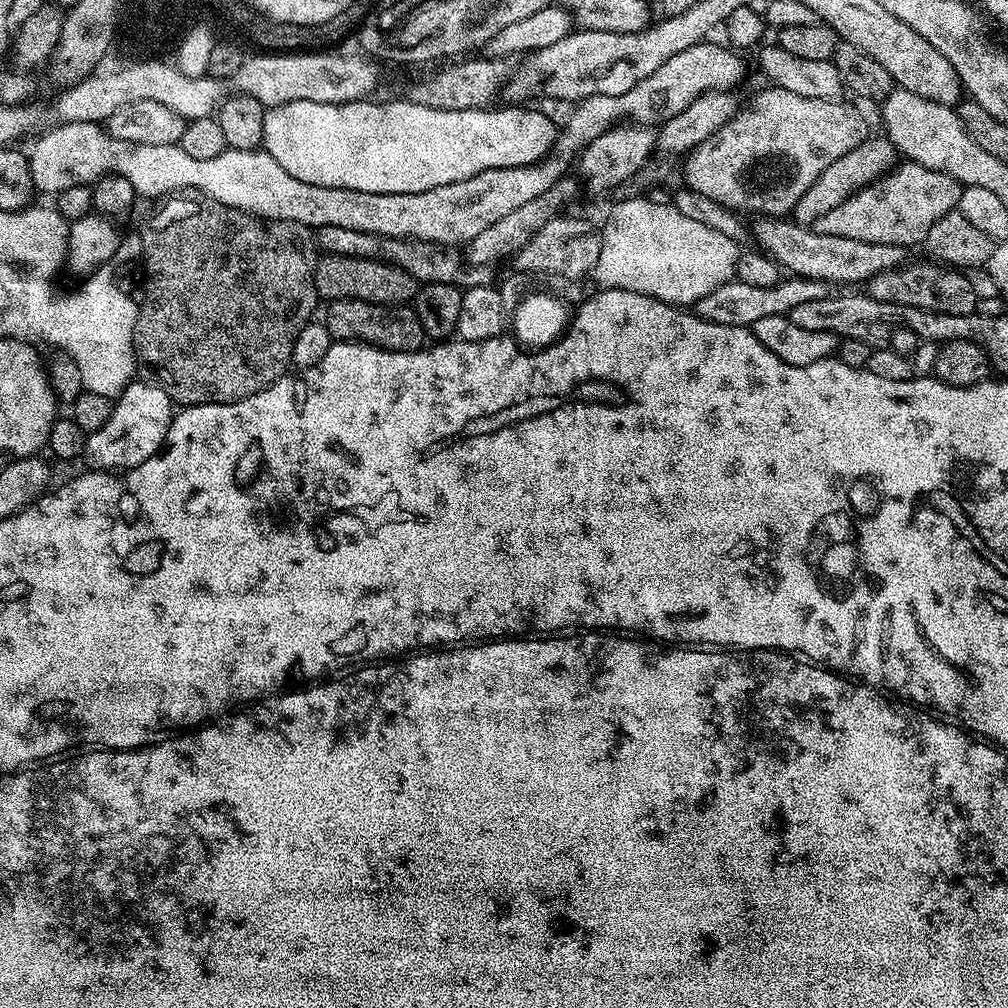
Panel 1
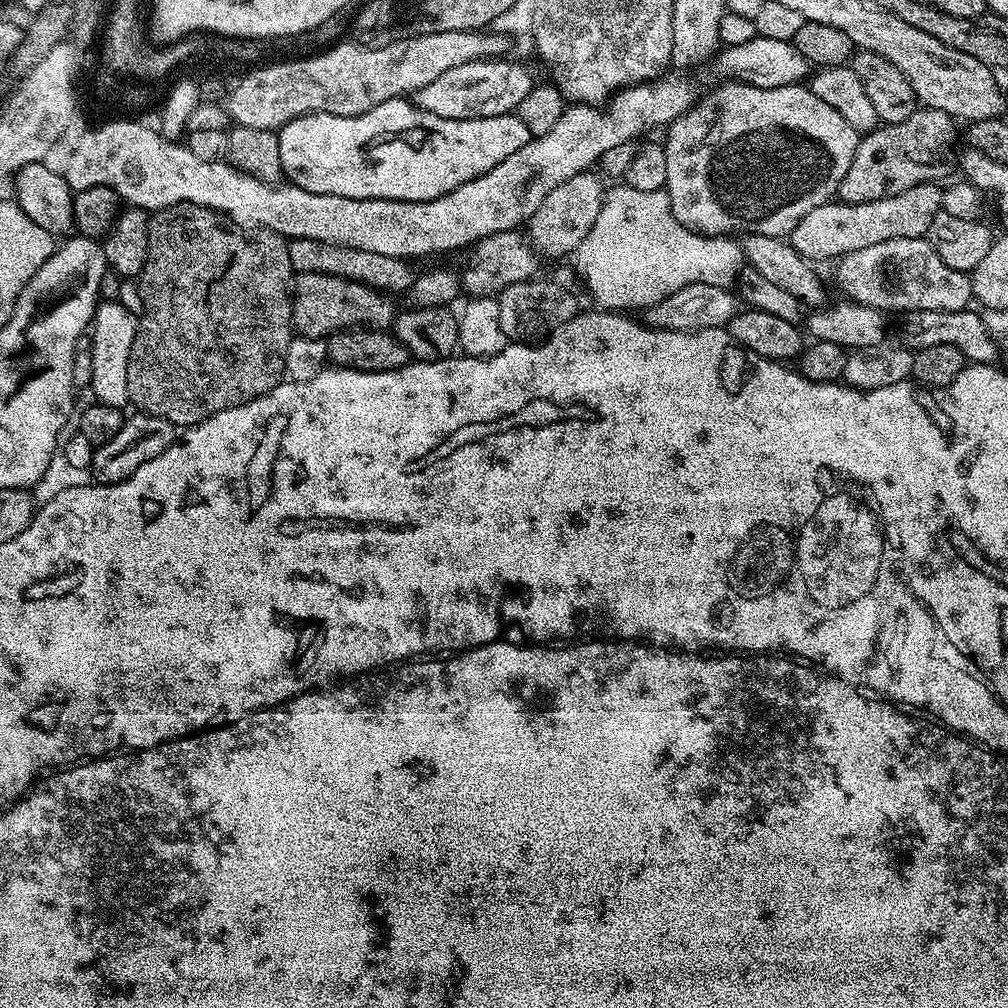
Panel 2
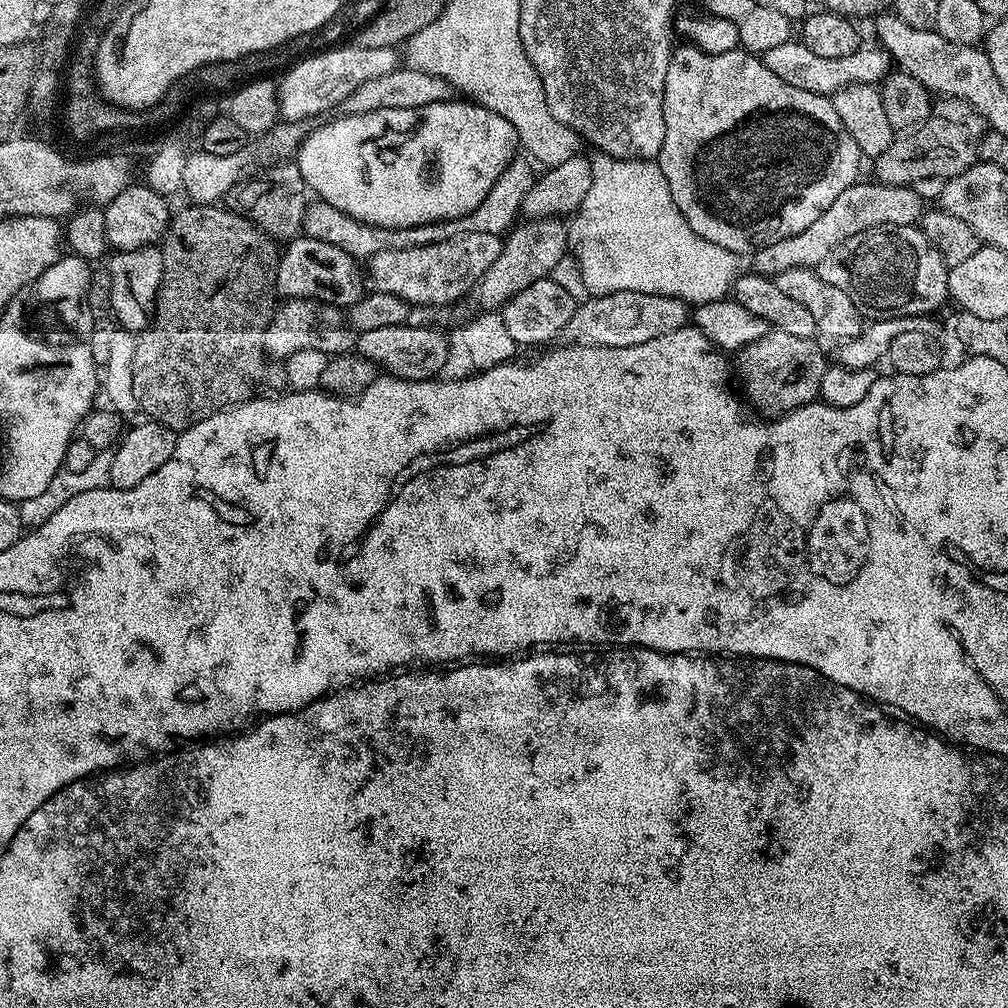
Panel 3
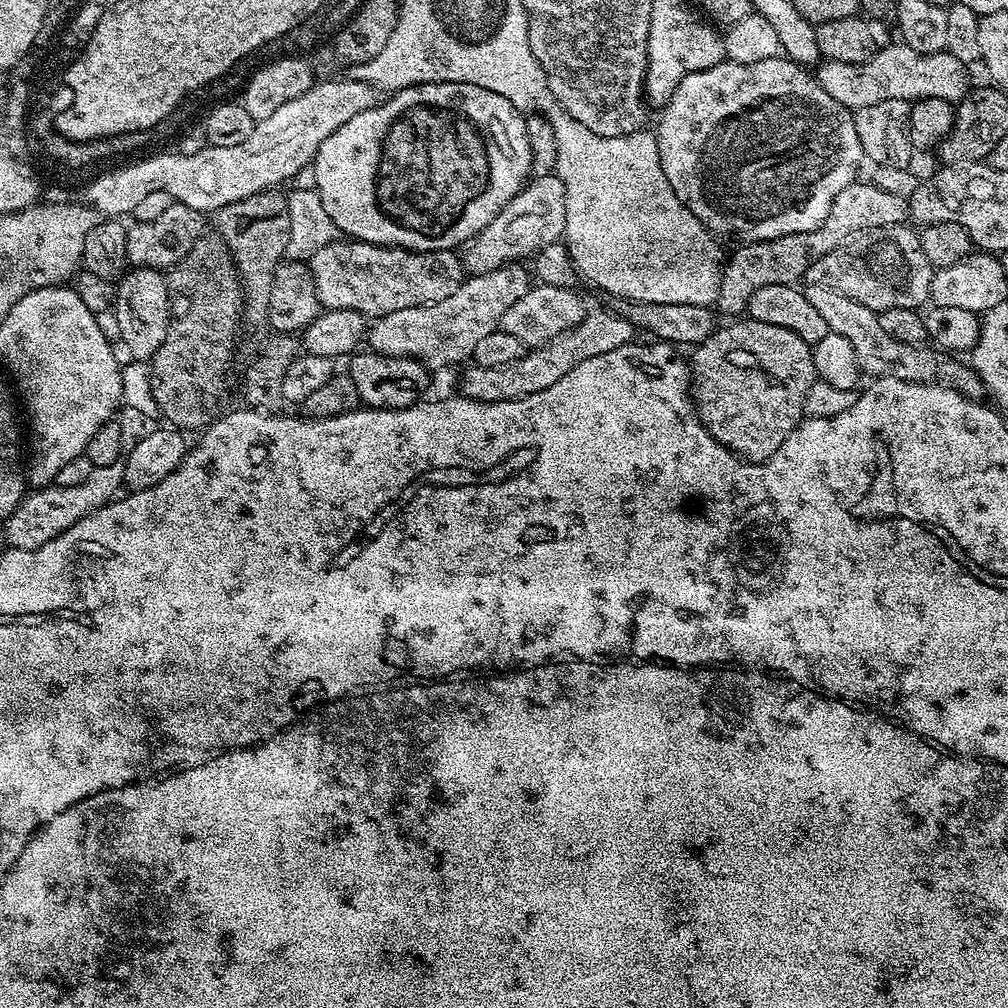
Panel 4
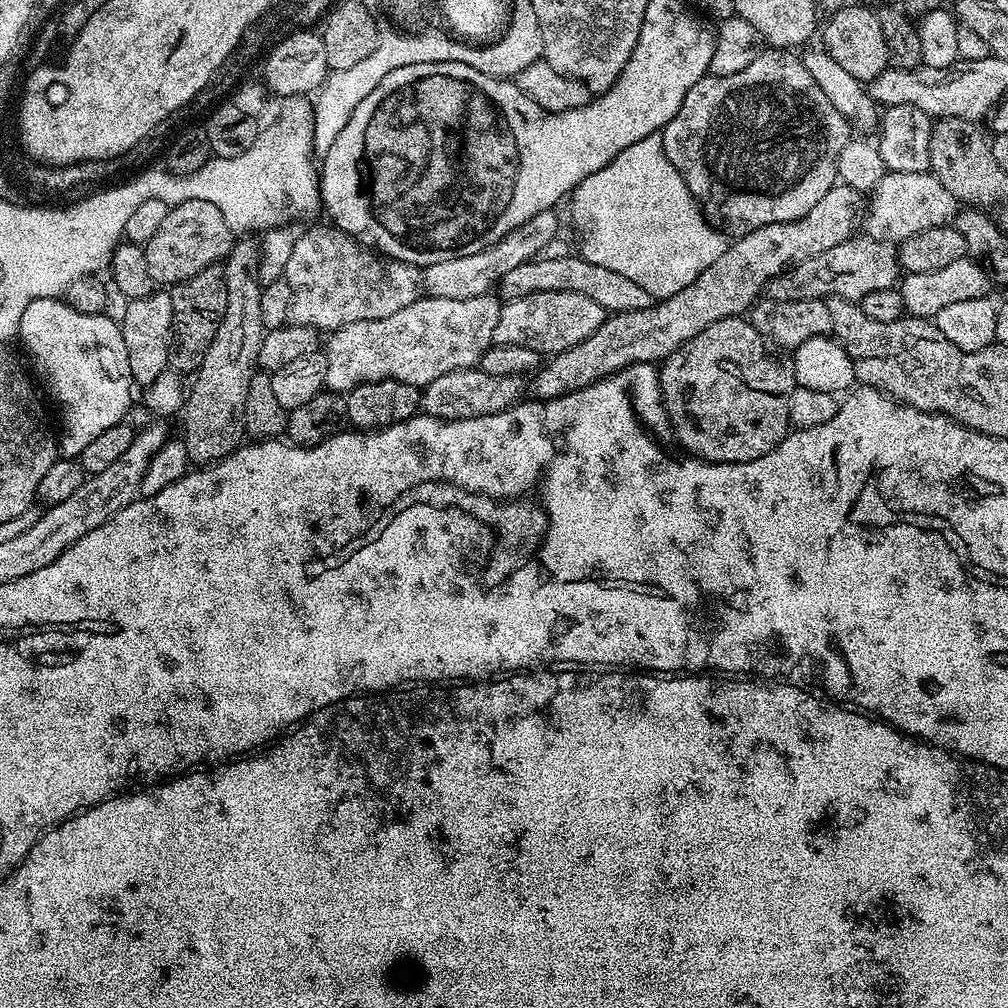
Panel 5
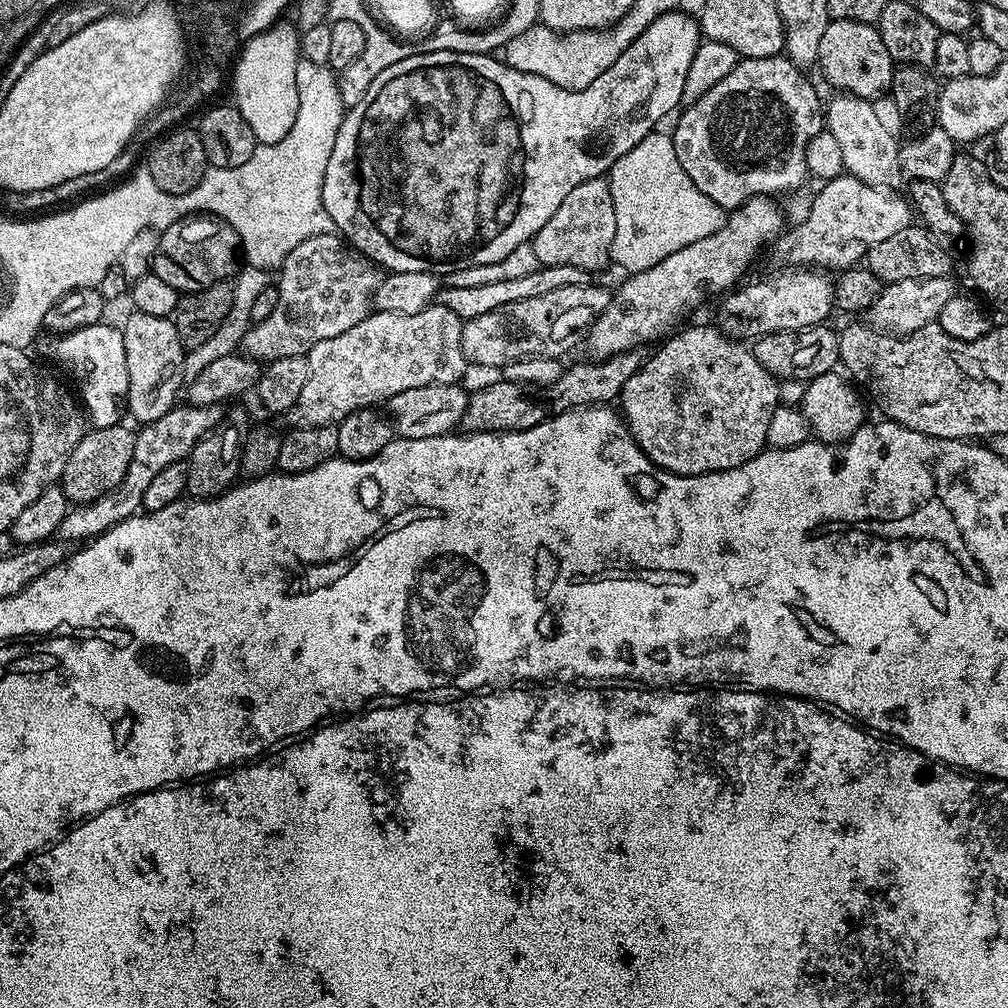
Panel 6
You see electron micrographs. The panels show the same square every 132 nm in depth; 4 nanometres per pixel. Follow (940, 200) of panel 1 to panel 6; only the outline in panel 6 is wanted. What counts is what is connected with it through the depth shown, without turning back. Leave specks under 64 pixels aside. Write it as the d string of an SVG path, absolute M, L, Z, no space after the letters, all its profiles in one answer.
M633 350L614 354L605 360L592 360L588 364L565 367L562 378L548 388L537 388L531 384L519 384L497 378L493 384L473 391L468 397L468 409L462 414L460 428L469 432L517 432L530 426L538 426L549 416L569 412L571 408L595 408L608 406L619 397L622 386L630 382L630 374L640 369L642 356Z

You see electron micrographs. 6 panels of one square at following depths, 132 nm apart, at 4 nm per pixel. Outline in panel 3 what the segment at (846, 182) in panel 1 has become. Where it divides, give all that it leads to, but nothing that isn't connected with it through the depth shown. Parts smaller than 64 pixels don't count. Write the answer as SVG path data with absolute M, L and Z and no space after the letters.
M941 97L919 127L895 137L887 150L875 157L875 179L882 184L912 186L919 178L957 176L977 163L981 138L987 130L984 118L965 99Z

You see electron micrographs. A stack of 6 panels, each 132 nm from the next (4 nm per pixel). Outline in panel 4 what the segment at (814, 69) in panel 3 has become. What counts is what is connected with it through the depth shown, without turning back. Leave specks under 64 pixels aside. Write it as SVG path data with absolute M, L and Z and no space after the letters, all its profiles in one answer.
M895 42L877 47L876 53L864 64L847 64L824 60L815 69L816 81L834 98L834 102L843 108L855 110L869 108L878 102L886 102L890 98L898 98L915 102L926 98L942 98L959 102L970 91L968 84L969 69L954 54L948 51L939 52L933 56L918 54L918 50L910 50L903 42Z

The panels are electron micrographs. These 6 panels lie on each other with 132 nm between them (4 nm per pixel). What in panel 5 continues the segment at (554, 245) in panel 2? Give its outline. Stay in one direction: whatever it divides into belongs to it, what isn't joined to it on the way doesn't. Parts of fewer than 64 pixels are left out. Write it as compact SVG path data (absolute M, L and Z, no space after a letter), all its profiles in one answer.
M425 295L406 310L390 318L350 322L327 337L323 349L326 358L325 389L346 394L366 382L397 380L423 389L434 378L450 370L477 367L482 354L492 344L494 326L498 324L501 301L495 295L478 298L434 298Z

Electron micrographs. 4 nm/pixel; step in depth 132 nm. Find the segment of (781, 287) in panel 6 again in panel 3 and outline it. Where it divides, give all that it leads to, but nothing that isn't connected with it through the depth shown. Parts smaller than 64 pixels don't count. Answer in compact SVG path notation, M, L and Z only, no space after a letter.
M916 224L910 226L890 226L866 230L862 234L854 234L854 238L846 238L814 271L822 278L822 282L830 282L830 286L838 286L845 294L850 294L850 302L860 311L861 317L869 321L902 318L935 313L949 303L948 270L938 250L926 238L926 234Z

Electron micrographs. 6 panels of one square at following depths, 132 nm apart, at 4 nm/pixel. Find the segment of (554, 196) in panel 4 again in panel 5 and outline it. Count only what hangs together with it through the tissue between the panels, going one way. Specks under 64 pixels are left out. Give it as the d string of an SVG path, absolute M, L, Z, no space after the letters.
M551 209L540 211L486 250L425 265L421 271L421 289L434 298L478 298L491 293L507 271L514 270L524 261L535 259L548 242L557 239L559 232L556 214Z

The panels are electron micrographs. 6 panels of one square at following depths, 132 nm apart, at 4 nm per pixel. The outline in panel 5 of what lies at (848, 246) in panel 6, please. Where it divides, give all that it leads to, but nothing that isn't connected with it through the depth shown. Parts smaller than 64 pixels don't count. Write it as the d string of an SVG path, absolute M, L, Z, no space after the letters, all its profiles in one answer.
M931 171L915 172L914 174L888 172L872 189L870 199L872 201L869 204L867 201L866 204L866 215L862 220L862 228L867 235L876 240L899 242L918 234L922 230L943 228L958 211L958 201L950 194L950 190L946 190L946 186L942 186L942 182L938 182L938 178L933 176Z

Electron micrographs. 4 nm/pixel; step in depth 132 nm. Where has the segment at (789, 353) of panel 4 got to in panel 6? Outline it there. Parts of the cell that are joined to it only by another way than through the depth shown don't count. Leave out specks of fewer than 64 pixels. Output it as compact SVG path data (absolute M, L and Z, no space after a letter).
M696 324L693 328L681 327L673 331L659 345L661 348L649 360L647 357L637 372L630 374L630 382L622 386L618 397L622 419L636 439L637 446L659 468L679 476L725 472L742 466L742 462L750 462L750 458L764 451L770 418L781 405L781 381L760 365L755 351L747 343L732 340L719 328L708 324Z

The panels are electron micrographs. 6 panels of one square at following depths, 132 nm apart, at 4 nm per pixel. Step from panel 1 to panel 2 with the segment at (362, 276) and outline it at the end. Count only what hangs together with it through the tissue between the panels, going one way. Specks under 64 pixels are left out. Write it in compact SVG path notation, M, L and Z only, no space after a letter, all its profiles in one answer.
M302 272L295 281L292 293L292 327L299 335L310 338L327 338L333 332L342 332L345 328L388 330L393 327L398 315L397 309L392 309L392 300L391 295L350 278Z

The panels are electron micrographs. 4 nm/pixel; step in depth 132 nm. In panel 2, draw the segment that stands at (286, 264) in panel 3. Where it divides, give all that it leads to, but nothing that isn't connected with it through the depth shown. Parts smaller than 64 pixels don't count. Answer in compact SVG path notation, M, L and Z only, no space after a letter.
M314 238L289 239L288 249L290 250L293 273L334 274L338 278L350 278L354 282L362 282L385 294L407 293L408 288L415 282L418 275L417 269L412 269L408 265L411 263L405 258L394 258L390 254L373 254L371 250L354 250L350 246L318 242Z

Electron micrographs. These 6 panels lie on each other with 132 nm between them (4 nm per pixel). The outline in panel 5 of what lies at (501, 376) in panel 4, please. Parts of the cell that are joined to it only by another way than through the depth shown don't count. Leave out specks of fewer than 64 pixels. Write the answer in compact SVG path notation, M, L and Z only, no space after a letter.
M477 366L466 370L450 370L450 374L434 378L434 382L430 382L421 391L420 407L423 415L433 416L439 420L482 418L486 414L498 414L511 408L525 395L523 392L526 392L525 377L498 378L494 374L486 374Z

